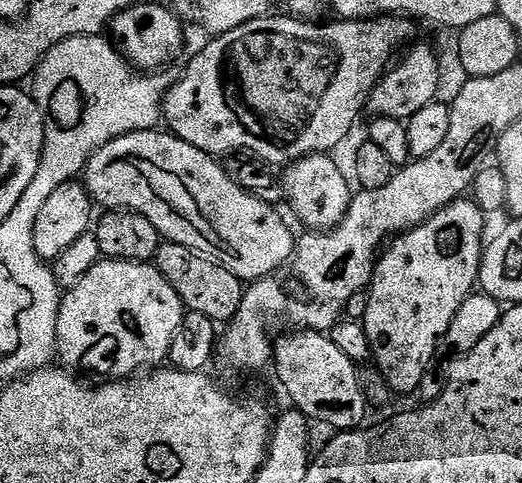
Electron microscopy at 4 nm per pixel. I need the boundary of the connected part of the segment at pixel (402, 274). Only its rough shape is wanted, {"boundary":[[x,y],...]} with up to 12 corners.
{"boundary":[[459,200],[381,251],[373,365],[417,391],[478,286],[487,215]]}

